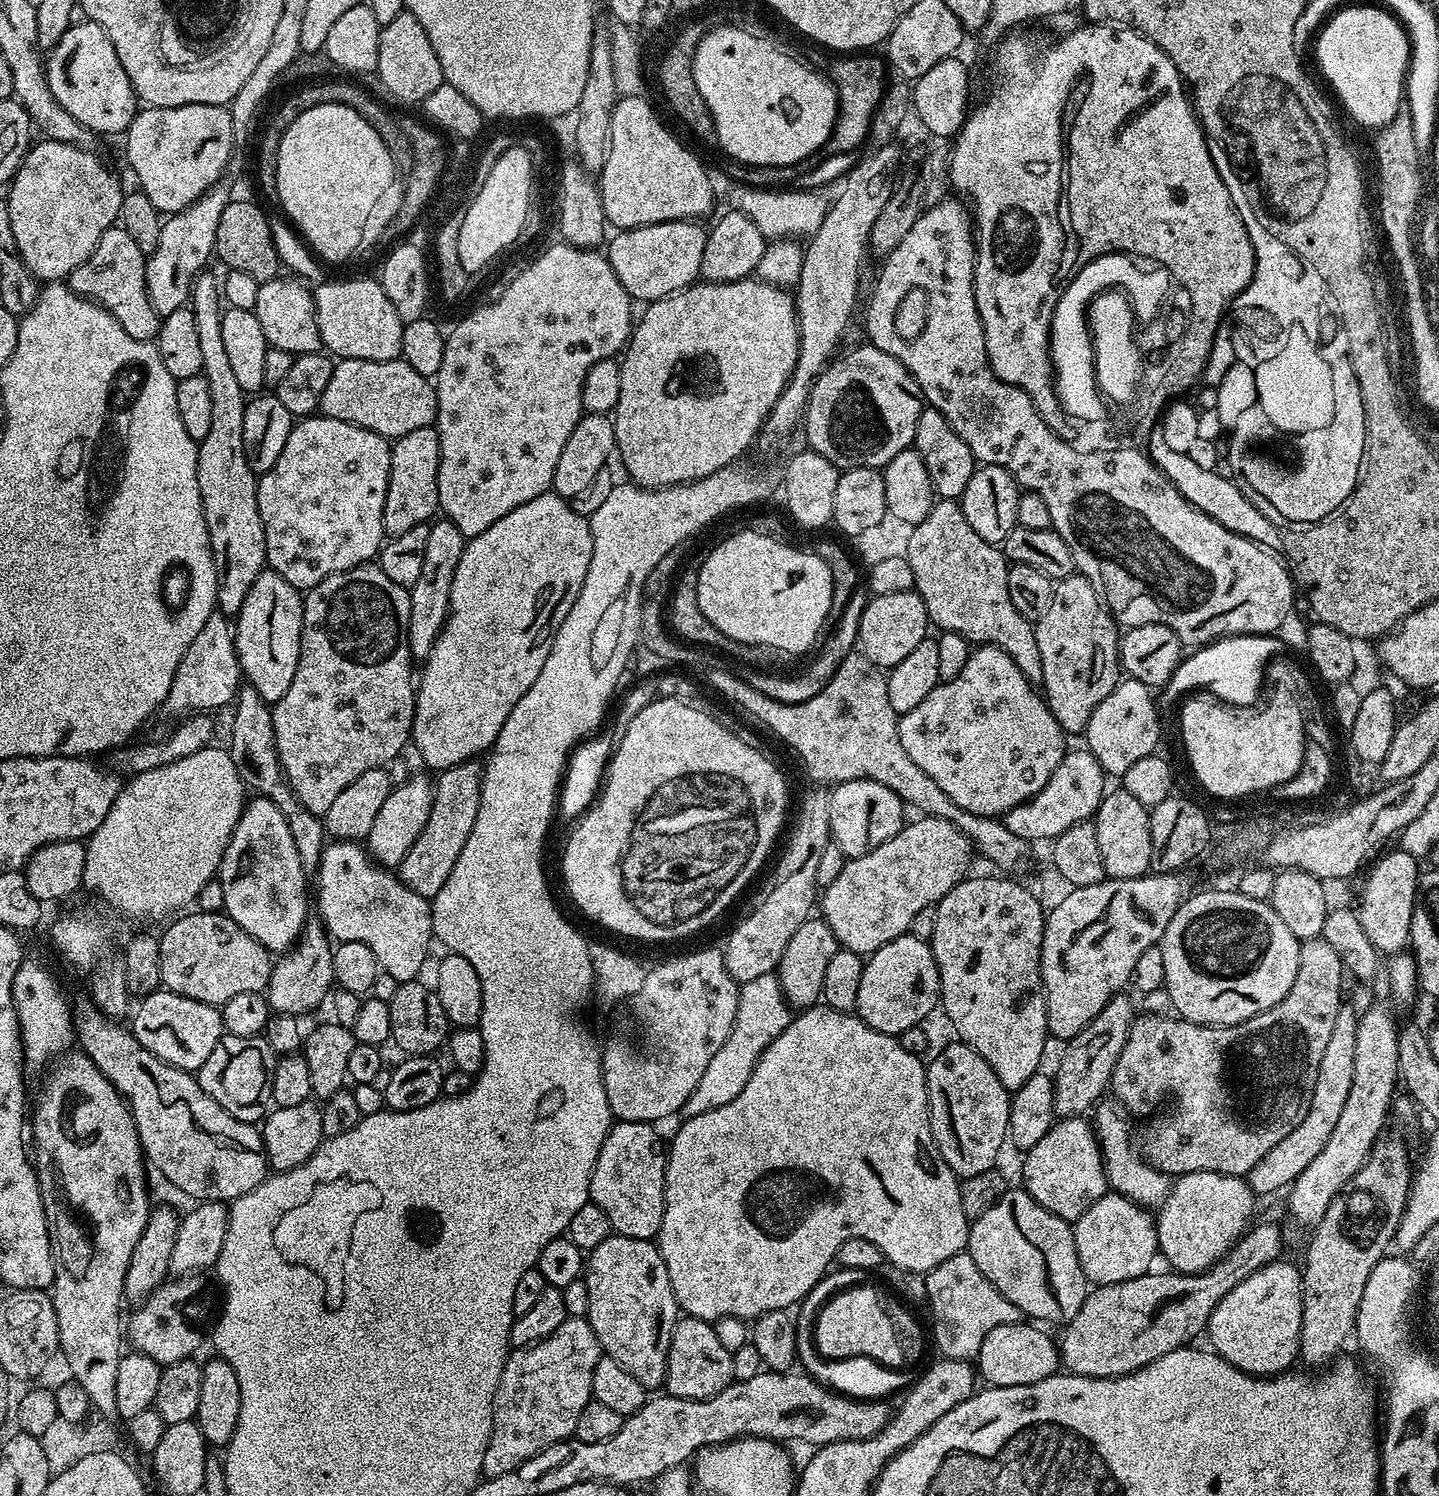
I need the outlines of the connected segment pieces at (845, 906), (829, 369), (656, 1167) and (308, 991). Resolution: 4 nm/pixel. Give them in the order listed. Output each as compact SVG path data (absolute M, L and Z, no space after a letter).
M920 816L916 818L913 824L912 821L905 823L904 829L898 834L894 834L894 838L890 838L886 842L882 842L882 846L870 850L870 854L862 854L853 860L845 859L844 865L842 866L842 874L838 874L838 878L834 878L834 882L830 882L830 886L823 889L822 895L819 897L819 915L830 926L830 930L834 934L839 947L848 948L852 952L856 952L859 956L867 957L869 954L878 951L882 946L886 946L886 942L905 935L911 929L912 923L914 922L914 914L918 914L918 910L926 910L927 908L933 907L939 904L942 897L950 894L950 890L954 890L954 886L969 875L970 869L968 867L972 864L972 856L974 857L972 843L957 828L950 826L950 822L946 822L942 818L934 818L933 816Z
M864 342L861 348L852 348L845 356L837 355L813 381L802 412L802 428L804 424L807 447L822 454L822 458L830 458L836 468L883 469L890 458L894 458L894 454L913 447L918 414L925 406L918 382L914 382L906 366L902 366L902 362L898 362L898 358L888 352L878 350L870 342Z
M622 1120L613 1123L612 1129L606 1134L606 1138L602 1142L602 1150L596 1159L596 1165L592 1171L590 1178L590 1190L588 1191L591 1203L598 1206L598 1210L602 1210L602 1214L606 1214L606 1218L610 1218L610 1226L613 1233L618 1236L629 1236L630 1238L638 1238L639 1240L655 1241L660 1235L660 1227L662 1226L662 1214L664 1213L664 1166L666 1163L666 1144L660 1141L660 1136L655 1132L651 1123L643 1124L642 1122L630 1122Z
M305 919L295 944L273 963L266 999L273 1013L299 1017L300 1012L319 1009L325 996L333 991L332 949L330 937L319 919Z

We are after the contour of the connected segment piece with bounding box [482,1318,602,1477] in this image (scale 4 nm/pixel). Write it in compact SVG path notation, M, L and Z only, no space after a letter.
M584 1318L564 1320L562 1326L558 1326L558 1330L554 1330L554 1334L550 1334L547 1340L509 1351L508 1360L504 1364L496 1387L490 1442L486 1446L486 1456L482 1458L485 1477L510 1474L534 1454L538 1454L560 1440L569 1439L575 1433L578 1414L582 1414L582 1406L586 1406L593 1400L594 1366L600 1361L601 1355L598 1338L588 1325L587 1319Z

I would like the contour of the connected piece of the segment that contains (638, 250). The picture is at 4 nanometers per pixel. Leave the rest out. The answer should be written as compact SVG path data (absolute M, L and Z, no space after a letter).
M696 220L647 224L641 228L617 231L616 237L607 241L606 255L610 266L633 301L661 300L697 283L701 275L703 247L706 246L708 236L705 226L700 224L703 223Z

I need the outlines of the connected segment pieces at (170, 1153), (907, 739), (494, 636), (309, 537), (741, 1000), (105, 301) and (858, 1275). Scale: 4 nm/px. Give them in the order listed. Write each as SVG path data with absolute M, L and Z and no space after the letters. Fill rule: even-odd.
M81 994L76 1001L73 999L70 1007L74 1040L79 1051L89 1056L94 1066L98 1066L104 1077L120 1091L132 1111L147 1163L151 1167L153 1164L178 1191L193 1196L196 1202L231 1202L242 1198L242 1194L250 1194L250 1190L268 1179L268 1155L264 1152L261 1129L256 1124L247 1124L234 1118L234 1114L226 1114L226 1110L222 1110L222 1106L218 1106L218 1102L214 1102L214 1098L202 1090L193 1073L175 1068L173 1064L164 1064L154 1054L150 1054L150 1050L143 1048L125 1025L124 1028L120 1025L123 1023L102 1014L102 1010L98 1010L98 1006L87 995Z
M993 644L973 647L966 664L953 680L937 684L918 706L914 706L914 710L899 717L902 750L906 750L910 762L934 778L946 798L962 806L962 810L970 810L970 814L979 816L1003 817L1005 812L1024 804L1050 782L1050 774L1054 774L1066 751L1064 729L1048 709L1047 700L1032 688L1035 688L1033 681L1018 670L1014 658L1010 658L1006 650L995 648Z
M549 490L538 498L530 498L522 506L510 510L494 526L482 530L482 534L471 537L465 543L462 558L458 558L458 566L454 570L454 578L450 586L450 598L448 599L448 615L444 618L444 626L436 635L432 648L428 651L427 660L423 661L418 672L418 687L416 688L416 713L412 719L411 743L416 744L416 752L420 760L428 768L443 770L450 766L458 766L462 762L479 757L491 749L493 742L498 738L502 725L506 718L510 718L510 710L518 706L518 698L534 686L534 678L542 670L546 662L546 654L550 654L550 646L558 626L562 626L562 618L570 614L570 606L574 606L574 598L578 598L578 590L582 590L582 582L586 582L586 570L590 570L590 558L592 557L592 526L585 517L578 515L573 510L571 503L565 497L556 495Z
M323 414L297 419L290 438L286 438L286 446L282 446L282 454L278 454L278 462L259 477L256 485L258 514L266 534L267 567L290 582L290 586L307 590L330 574L369 563L385 539L382 514L391 457L389 441L362 426Z
M767 972L762 978L750 978L750 982L739 985L740 997L738 998L738 1014L734 1018L734 1026L722 1042L722 1046L710 1058L705 1073L702 1074L698 1086L694 1086L694 1094L686 1098L686 1102L680 1107L679 1115L687 1118L706 1114L710 1110L718 1110L726 1106L726 1102L734 1102L738 1094L742 1094L742 1086L750 1078L758 1058L786 1030L786 1026L794 1018L793 1009L784 999L784 991L780 989L779 975Z
M113 226L98 238L98 246L82 262L82 266L74 269L66 278L66 283L72 291L102 305L113 318L130 334L130 338L155 341L160 333L162 317L150 306L150 296L146 290L146 253L138 250L134 238L126 234L126 230Z
M837 1267L829 1271L818 1283L806 1293L798 1305L795 1313L794 1323L796 1326L796 1358L799 1367L813 1380L840 1393L841 1396L851 1396L854 1400L882 1400L891 1397L891 1392L899 1393L905 1387L904 1372L895 1368L887 1368L881 1364L875 1364L864 1356L854 1356L850 1360L830 1360L820 1355L816 1348L814 1339L814 1317L820 1309L832 1299L838 1292L846 1288L854 1288L863 1285L866 1280L866 1273L862 1270L850 1270L849 1268ZM876 1372L876 1384L872 1384L872 1375ZM901 1387L901 1388L900 1388ZM900 1388L900 1389L899 1389Z

